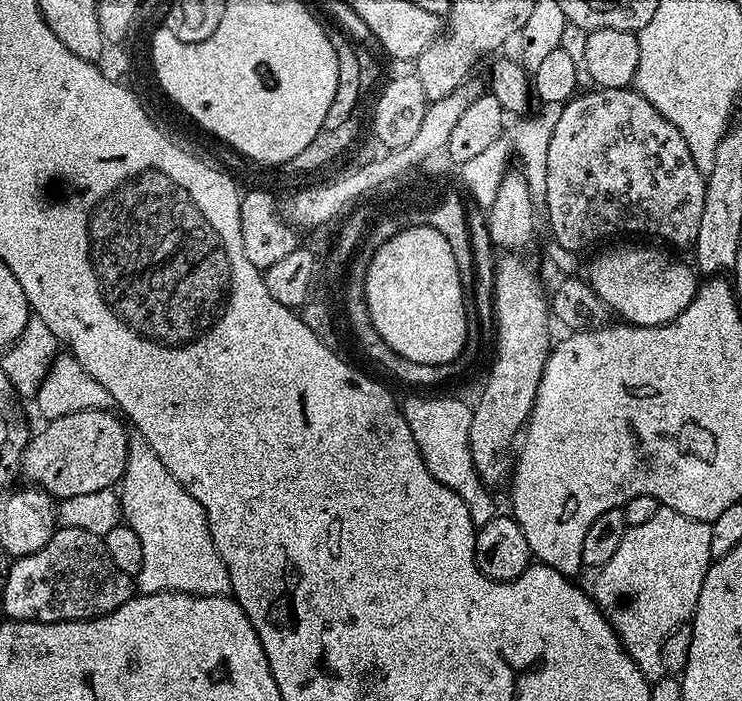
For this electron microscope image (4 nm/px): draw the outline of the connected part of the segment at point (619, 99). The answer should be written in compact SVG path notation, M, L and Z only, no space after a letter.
M635 87L596 88L591 91L581 91L573 96L554 116L554 134L550 134L550 146L546 146L546 190L542 197L544 208L548 211L551 239L573 254L580 254L583 248L588 248L607 236L653 236L656 240L665 240L666 243L677 244L680 248L686 247L687 244L688 247L695 245L698 226L702 222L702 202L706 198L706 176L698 170L698 166L694 166L694 158L690 158L690 146L686 146L686 138L678 134L678 126L662 118L662 114L658 114L658 110L654 110L654 106L650 106L650 102L646 102L646 98L642 98L642 94L637 92Z

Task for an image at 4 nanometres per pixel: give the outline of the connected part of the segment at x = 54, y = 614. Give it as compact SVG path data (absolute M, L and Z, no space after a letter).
M63 526L52 533L50 542L34 554L15 557L8 568L8 577L4 580L4 612L8 620L22 622L62 622L63 620L93 620L99 616L118 610L134 595L134 580L110 558L101 537L90 534L90 530L74 530Z

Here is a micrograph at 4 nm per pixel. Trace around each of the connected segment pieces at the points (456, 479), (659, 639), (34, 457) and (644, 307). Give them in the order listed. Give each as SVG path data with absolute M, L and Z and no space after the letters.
M408 396L402 400L402 411L406 418L406 426L410 426L410 434L414 434L414 442L420 451L422 462L426 462L426 470L442 482L462 502L466 502L466 510L470 510L470 518L477 528L486 526L498 514L498 508L492 501L489 487L480 481L474 460L470 454L470 422L473 405L464 400L455 400L452 396Z
M661 507L656 513L642 522L642 526L628 527L618 550L595 573L596 581L590 587L590 595L599 606L604 617L612 623L616 637L622 642L626 654L634 658L638 670L649 682L660 680L666 674L664 668L664 639L675 628L680 628L691 621L696 613L698 594L702 594L702 582L706 578L709 566L714 557L710 554L711 524L686 518L686 514L678 514L678 510Z
M106 409L79 410L49 420L37 436L35 433L29 439L20 459L20 472L29 485L41 488L57 501L119 485L127 468L128 456L129 429L123 423L125 421L115 411Z
M622 246L596 257L586 278L604 304L613 313L622 315L619 317L623 321L634 325L662 325L677 317L693 300L698 279L697 273L689 268L654 248Z

